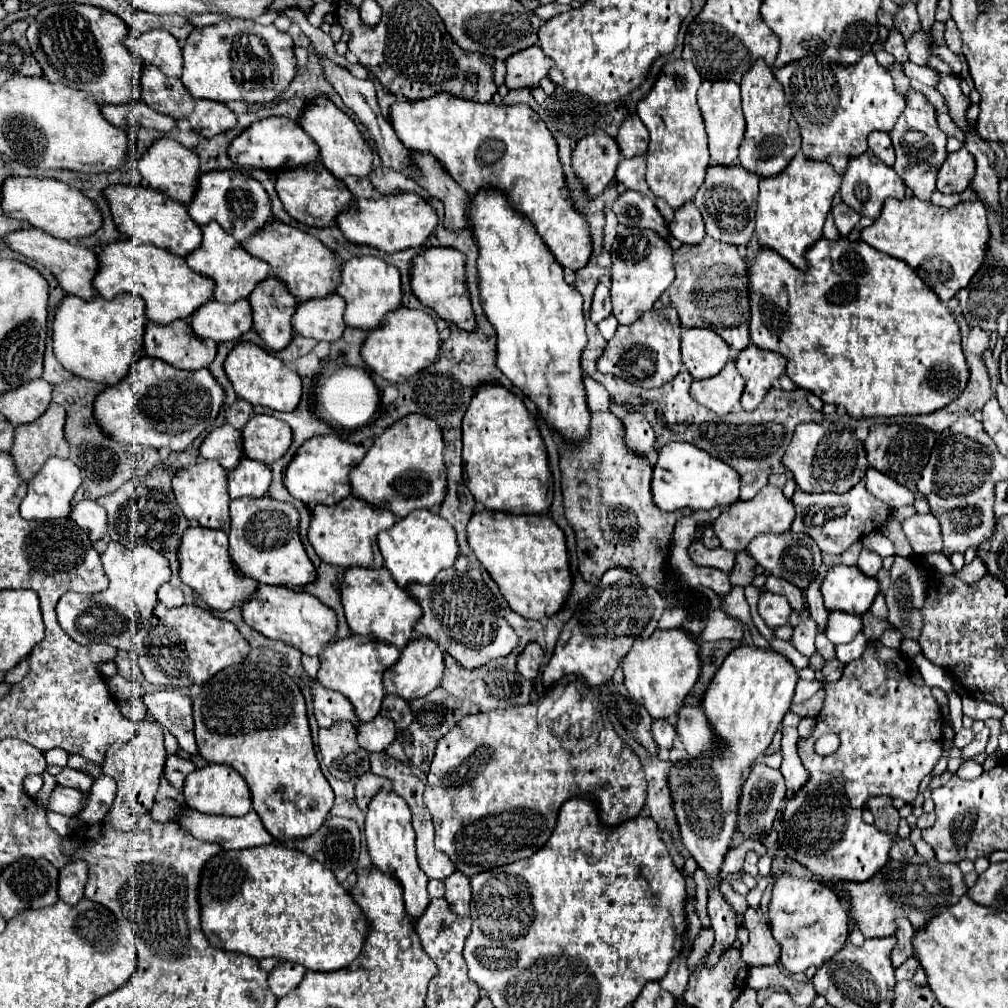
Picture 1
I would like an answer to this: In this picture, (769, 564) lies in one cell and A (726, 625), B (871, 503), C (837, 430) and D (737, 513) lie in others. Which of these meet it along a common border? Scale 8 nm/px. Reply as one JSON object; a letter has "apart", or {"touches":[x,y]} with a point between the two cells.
{"A":"apart","B":{"touches":[811,537]},"C":"apart","D":{"touches":[764,533]}}

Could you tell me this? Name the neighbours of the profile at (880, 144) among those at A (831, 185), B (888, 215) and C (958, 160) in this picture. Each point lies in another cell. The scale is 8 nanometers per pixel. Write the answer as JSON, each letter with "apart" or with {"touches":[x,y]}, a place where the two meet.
{"A":"apart","B":"apart","C":"apart"}

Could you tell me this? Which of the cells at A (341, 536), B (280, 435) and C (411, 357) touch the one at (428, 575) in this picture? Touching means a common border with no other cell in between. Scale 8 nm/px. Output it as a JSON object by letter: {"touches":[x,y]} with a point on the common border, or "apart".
{"A":{"touches":[377,542]},"B":"apart","C":"apart"}

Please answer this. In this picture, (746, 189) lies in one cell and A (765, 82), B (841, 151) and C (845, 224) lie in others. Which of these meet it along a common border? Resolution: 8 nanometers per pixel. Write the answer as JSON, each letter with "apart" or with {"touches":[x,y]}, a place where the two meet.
{"A":{"touches":[749,170]},"B":"apart","C":"apart"}

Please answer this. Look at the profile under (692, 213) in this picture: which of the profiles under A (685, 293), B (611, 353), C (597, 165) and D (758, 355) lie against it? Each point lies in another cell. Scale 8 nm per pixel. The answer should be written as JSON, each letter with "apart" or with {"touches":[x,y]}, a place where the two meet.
{"A":{"touches":[695,244]},"B":"apart","C":"apart","D":"apart"}

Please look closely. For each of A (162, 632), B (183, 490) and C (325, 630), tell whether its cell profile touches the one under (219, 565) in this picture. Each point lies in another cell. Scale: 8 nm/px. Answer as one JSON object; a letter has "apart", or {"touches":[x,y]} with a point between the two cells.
{"A":{"touches":[209,608]},"B":{"touches":[209,527]},"C":{"touches":[250,596]}}

